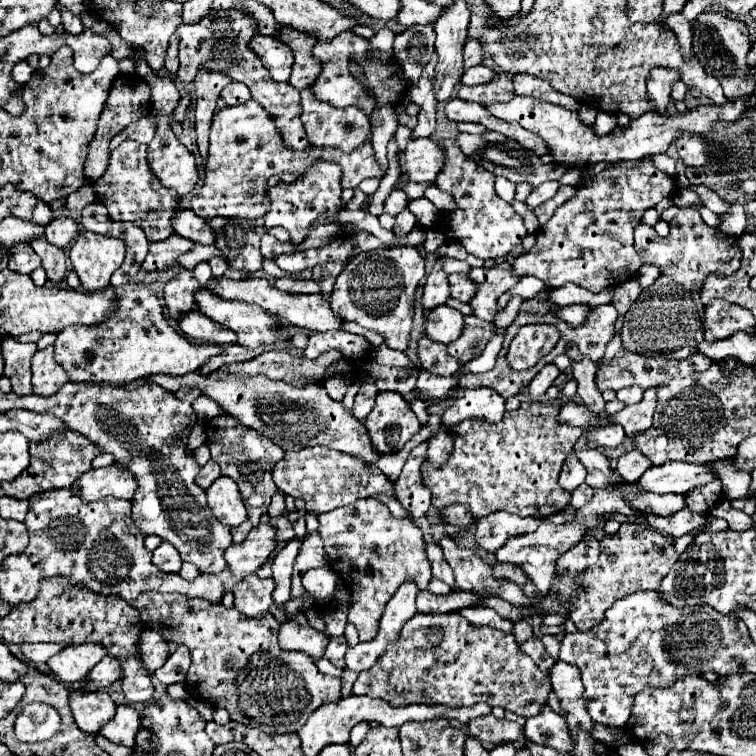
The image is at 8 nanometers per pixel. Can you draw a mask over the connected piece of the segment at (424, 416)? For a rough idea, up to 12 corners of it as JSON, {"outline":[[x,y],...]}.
{"outline":[[419,398],[411,402],[411,410],[425,426],[429,422],[427,404]]}

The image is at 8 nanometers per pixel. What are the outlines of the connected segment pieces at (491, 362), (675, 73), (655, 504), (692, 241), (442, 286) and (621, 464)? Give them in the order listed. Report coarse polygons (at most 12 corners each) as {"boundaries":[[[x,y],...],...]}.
{"boundaries":[[[505,330],[489,340],[477,360],[463,366],[463,372],[483,374],[495,366],[503,346]],[[653,68],[647,92],[659,114],[671,100],[671,86],[681,80],[679,70]],[[631,494],[637,508],[669,516],[687,506],[677,494]],[[681,208],[635,250],[663,274],[625,314],[625,348],[687,358],[703,340],[701,294],[741,266],[735,236]],[[441,258],[427,276],[421,304],[441,306],[451,296]],[[639,450],[617,460],[617,472],[627,482],[637,482],[651,460]]]}

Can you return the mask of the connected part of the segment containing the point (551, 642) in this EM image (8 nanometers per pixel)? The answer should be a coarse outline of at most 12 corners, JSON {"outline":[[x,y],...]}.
{"outline":[[553,635],[540,638],[548,654],[558,661],[560,642]]}

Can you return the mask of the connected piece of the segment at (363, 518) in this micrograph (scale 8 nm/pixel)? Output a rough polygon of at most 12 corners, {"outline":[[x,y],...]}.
{"outline":[[375,498],[319,516],[349,622],[377,636],[405,580],[433,578],[421,530]]}

